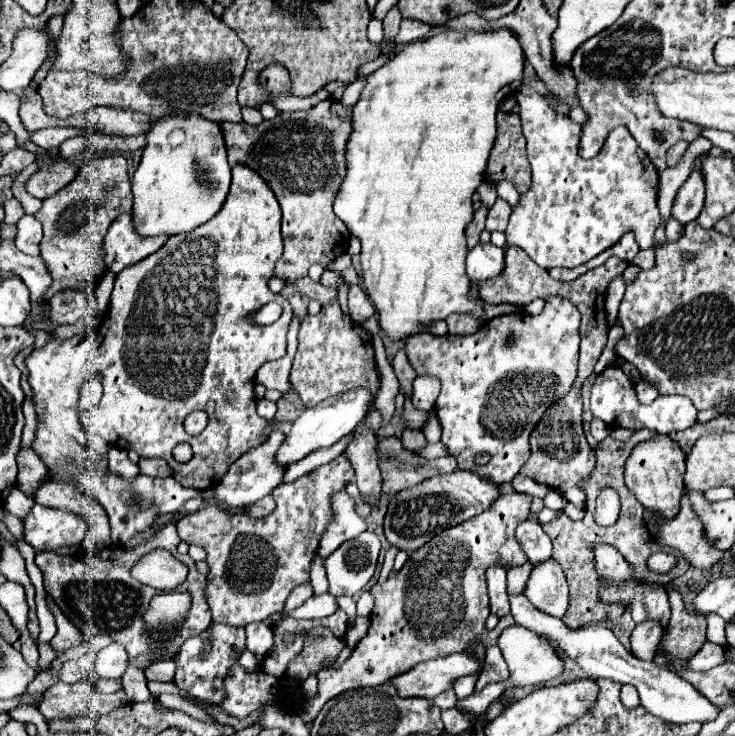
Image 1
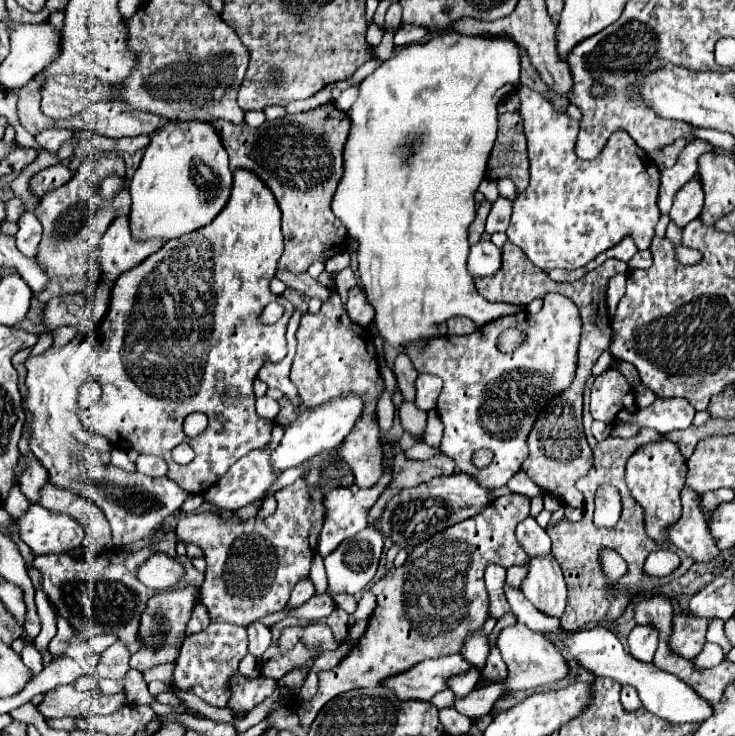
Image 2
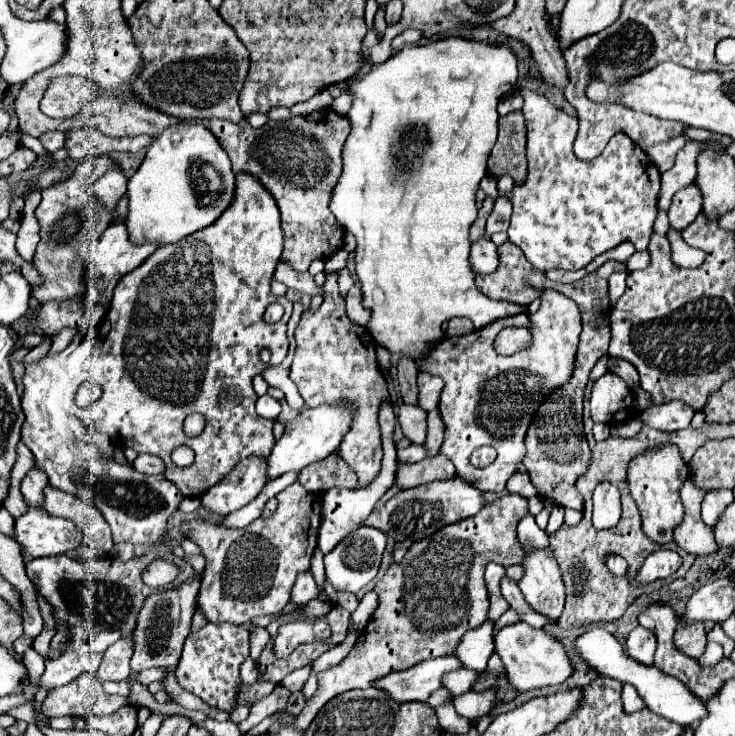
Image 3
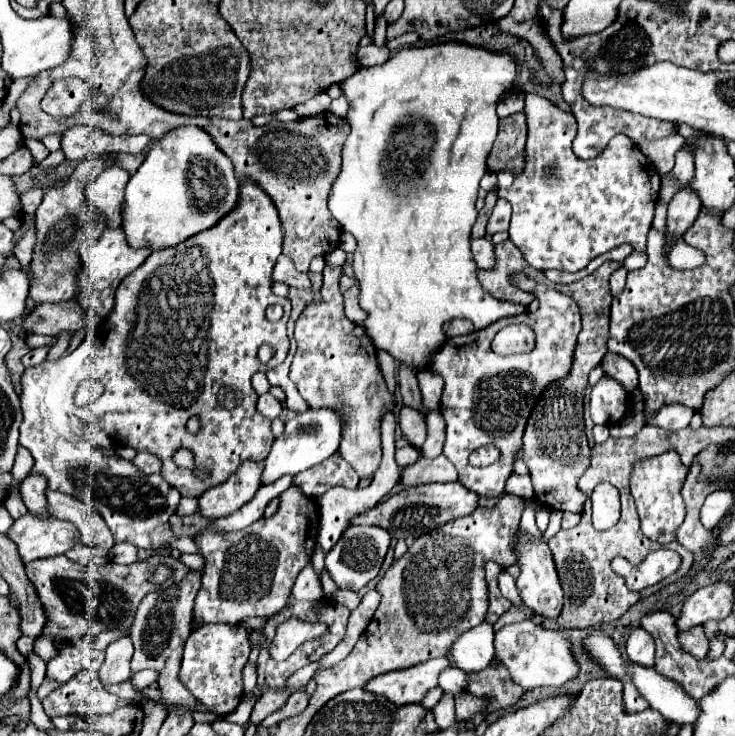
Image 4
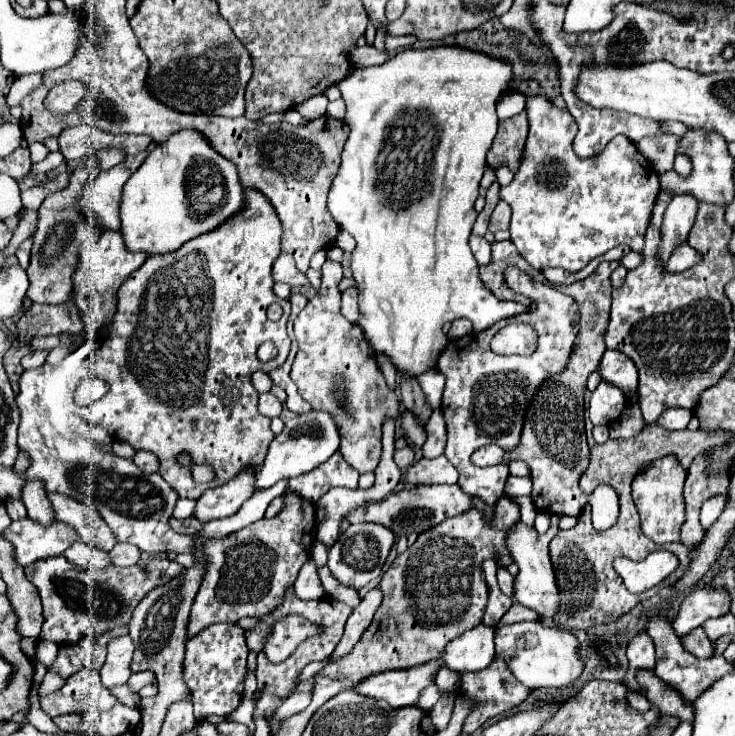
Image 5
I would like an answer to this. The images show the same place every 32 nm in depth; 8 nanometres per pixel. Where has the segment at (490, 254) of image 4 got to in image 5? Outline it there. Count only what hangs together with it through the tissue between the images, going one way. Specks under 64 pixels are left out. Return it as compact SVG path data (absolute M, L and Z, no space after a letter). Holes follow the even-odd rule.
M470 236L470 248L478 266L488 266L488 262L492 260L492 244L486 242L486 238Z

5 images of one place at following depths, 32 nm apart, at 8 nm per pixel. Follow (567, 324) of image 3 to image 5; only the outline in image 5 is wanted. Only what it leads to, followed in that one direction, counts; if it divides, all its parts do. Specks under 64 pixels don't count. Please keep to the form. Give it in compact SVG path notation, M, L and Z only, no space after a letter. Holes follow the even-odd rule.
M508 268L504 278L514 292L522 292L524 296L532 298L538 308L514 318L504 318L482 332L472 332L468 336L450 340L436 360L436 370L446 376L442 414L446 414L444 420L448 428L448 442L444 456L456 466L460 474L458 484L462 490L486 500L488 504L494 504L504 496L504 484L510 476L510 460L482 468L470 464L470 454L486 444L498 444L504 448L504 452L510 452L516 448L516 444L520 444L520 432L526 408L532 404L532 396L540 390L542 382L546 382L550 376L556 376L558 372L564 372L580 330L578 304L570 296L532 280L518 268ZM512 322L532 324L532 328L538 332L538 348L530 356L498 356L490 350L492 336Z

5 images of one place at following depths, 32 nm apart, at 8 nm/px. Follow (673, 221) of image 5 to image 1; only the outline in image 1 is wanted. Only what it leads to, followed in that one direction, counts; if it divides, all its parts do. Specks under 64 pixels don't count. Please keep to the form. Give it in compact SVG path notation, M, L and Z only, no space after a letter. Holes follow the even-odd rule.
M692 172L688 182L682 184L680 192L676 194L674 206L672 206L672 216L680 224L688 224L698 218L700 210L704 206L704 176L702 172Z

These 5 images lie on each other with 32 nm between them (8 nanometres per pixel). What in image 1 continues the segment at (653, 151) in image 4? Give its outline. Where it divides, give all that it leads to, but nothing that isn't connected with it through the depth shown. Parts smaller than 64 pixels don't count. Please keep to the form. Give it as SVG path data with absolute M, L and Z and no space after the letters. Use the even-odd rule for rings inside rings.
M678 142L678 144L668 152L668 166L676 166L676 164L684 158L686 148L688 148L688 144L686 144L686 142Z

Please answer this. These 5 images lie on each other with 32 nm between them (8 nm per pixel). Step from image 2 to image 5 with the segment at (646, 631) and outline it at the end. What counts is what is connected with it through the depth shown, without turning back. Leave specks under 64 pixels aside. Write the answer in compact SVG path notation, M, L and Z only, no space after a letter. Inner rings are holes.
M638 632L632 636L632 640L628 642L628 676L626 676L626 684L634 690L638 690L638 684L634 680L634 672L644 668L644 670L654 670L654 644L652 638L648 636L648 632Z

